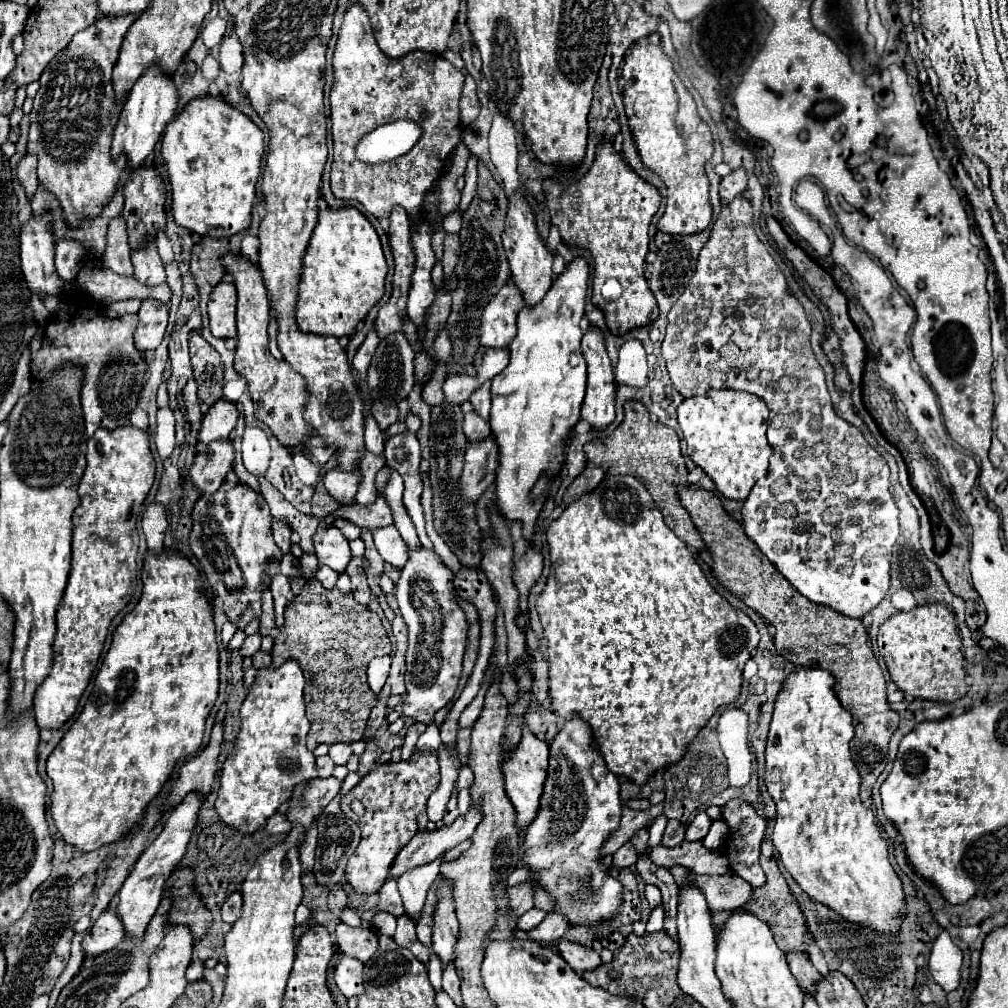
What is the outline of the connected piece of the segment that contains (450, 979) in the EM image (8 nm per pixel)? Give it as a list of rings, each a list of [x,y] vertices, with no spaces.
[[[446,965],[444,967],[444,973],[442,973],[442,989],[450,995],[450,999],[460,1007],[462,1005],[462,999],[460,999],[460,979],[456,975],[456,969],[454,965]]]

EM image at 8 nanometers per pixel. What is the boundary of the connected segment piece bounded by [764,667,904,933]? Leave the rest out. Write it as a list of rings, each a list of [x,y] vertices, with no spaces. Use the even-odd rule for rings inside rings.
[[[796,667],[776,695],[766,739],[764,783],[778,809],[772,843],[786,871],[812,899],[832,907],[848,921],[872,925],[880,933],[896,933],[900,929],[898,915],[904,913],[902,883],[890,865],[888,843],[880,835],[874,813],[858,797],[860,775],[848,749],[852,737],[852,715],[840,705],[834,693],[834,675],[818,667]]]

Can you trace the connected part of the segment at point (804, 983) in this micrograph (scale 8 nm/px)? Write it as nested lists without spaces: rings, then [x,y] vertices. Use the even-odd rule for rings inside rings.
[[[792,951],[792,953],[786,955],[786,959],[788,959],[790,971],[792,971],[792,975],[796,977],[798,985],[800,985],[804,991],[812,993],[812,985],[814,985],[822,975],[820,975],[818,969],[812,965],[810,957],[808,957],[804,951]]]

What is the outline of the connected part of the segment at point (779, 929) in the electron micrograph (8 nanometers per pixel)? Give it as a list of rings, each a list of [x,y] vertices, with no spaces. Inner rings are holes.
[[[760,855],[760,861],[762,861],[762,867],[764,867],[764,873],[766,873],[768,881],[766,881],[764,887],[758,887],[758,889],[754,891],[754,899],[752,899],[750,903],[746,903],[744,909],[748,909],[748,911],[754,913],[758,919],[762,919],[762,921],[766,921],[766,923],[770,925],[770,929],[772,929],[772,933],[774,933],[774,939],[776,939],[778,947],[780,947],[784,953],[788,953],[788,951],[792,951],[792,949],[808,949],[806,939],[804,939],[804,935],[808,933],[806,921],[804,921],[804,917],[802,917],[800,909],[798,909],[798,903],[794,901],[794,897],[792,897],[792,893],[790,893],[786,881],[784,881],[784,875],[782,875],[780,869],[778,869],[776,859],[774,859],[774,857],[764,857],[764,855]]]

